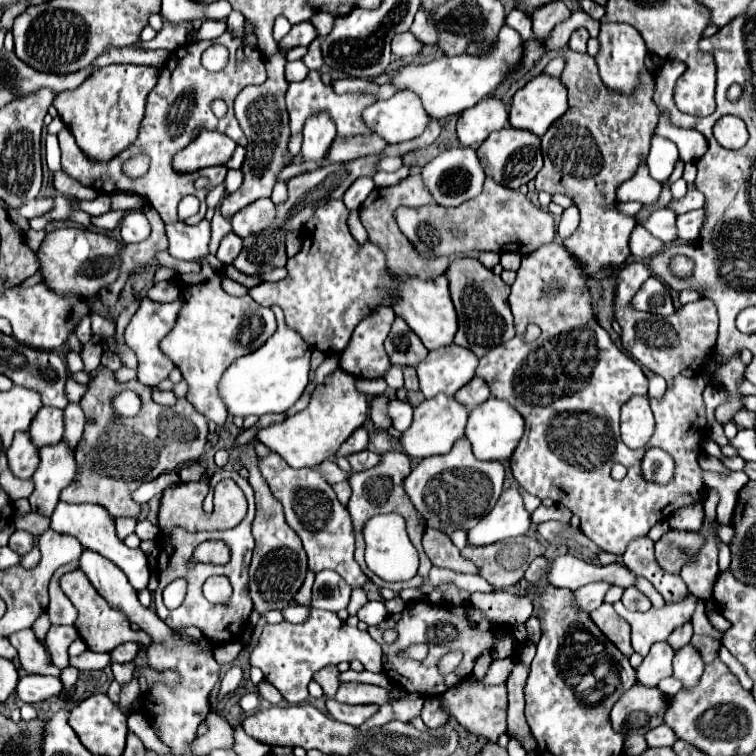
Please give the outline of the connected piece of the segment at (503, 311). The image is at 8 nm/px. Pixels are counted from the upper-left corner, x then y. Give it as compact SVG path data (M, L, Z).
M470 257L452 261L452 265L446 271L446 277L450 281L452 301L456 305L458 319L460 319L460 329L454 339L456 345L466 347L466 349L474 351L474 355L482 357L492 347L498 347L500 343L514 337L512 311L508 307L510 287L500 277L496 277L480 261L470 259Z

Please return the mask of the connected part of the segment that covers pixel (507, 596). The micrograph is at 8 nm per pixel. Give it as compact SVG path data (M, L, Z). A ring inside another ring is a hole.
M506 591L496 593L472 593L470 605L480 609L488 621L504 625L522 625L532 615L532 599L528 595L514 595Z

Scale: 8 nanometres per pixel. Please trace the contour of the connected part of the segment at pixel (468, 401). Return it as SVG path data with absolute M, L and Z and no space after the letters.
M474 377L470 383L466 383L456 395L454 395L460 403L464 403L468 409L484 403L490 399L490 389L488 389L488 383L484 379L478 379Z

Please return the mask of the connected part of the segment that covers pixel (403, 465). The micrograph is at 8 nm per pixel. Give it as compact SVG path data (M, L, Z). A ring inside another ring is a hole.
M388 451L388 453L382 455L382 463L380 463L378 467L372 467L372 469L368 469L368 471L364 471L364 473L352 473L350 479L348 479L348 483L350 483L350 487L352 487L352 497L350 497L350 503L348 503L348 511L350 511L352 523L354 523L356 529L362 529L362 525L364 525L370 517L374 517L374 515L378 515L378 513L392 513L392 511L394 511L394 513L400 513L400 515L406 519L408 537L410 537L410 541L414 541L414 547L418 549L420 560L417 574L410 579L410 581L406 581L406 583L388 583L382 581L378 575L374 575L374 573L366 567L366 563L364 563L364 539L358 539L358 541L356 541L356 561L358 561L358 565L362 567L362 571L364 571L364 573L372 579L372 583L376 583L378 587L388 587L388 589L392 589L392 591L396 591L396 593L398 593L400 589L406 589L406 587L420 587L420 585L424 585L426 579L428 579L428 571L430 571L430 567L432 567L428 555L426 555L424 549L422 549L422 533L420 533L418 511L412 507L408 495L404 493L404 487L402 487L402 481L404 481L404 477L408 477L408 473L410 473L410 459L408 459L404 453Z

